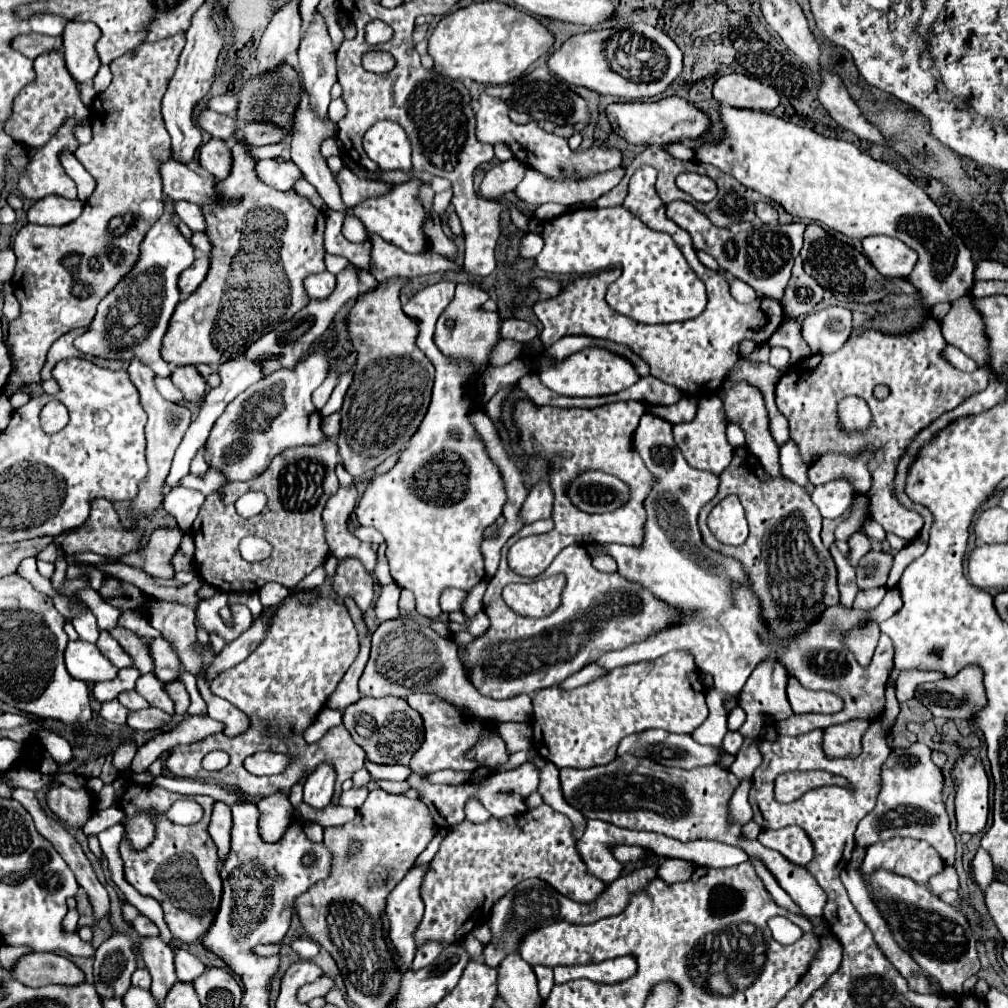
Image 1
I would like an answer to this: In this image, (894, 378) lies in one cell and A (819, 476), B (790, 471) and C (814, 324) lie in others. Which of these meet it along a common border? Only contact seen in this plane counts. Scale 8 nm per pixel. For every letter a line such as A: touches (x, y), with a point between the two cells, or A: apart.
A: touches (842, 454)
B: touches (798, 453)
C: touches (835, 350)

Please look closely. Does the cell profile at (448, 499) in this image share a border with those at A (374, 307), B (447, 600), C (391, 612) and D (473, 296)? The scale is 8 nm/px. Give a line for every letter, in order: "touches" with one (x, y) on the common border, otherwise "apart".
A: touches (433, 376)
B: touches (448, 589)
C: touches (397, 585)
D: touches (434, 331)

